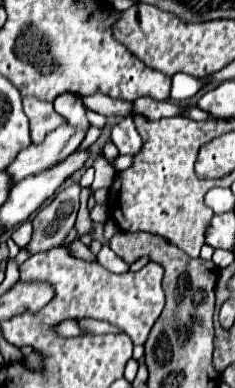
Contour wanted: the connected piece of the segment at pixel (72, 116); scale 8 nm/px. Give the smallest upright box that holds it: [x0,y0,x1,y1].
[55,93,91,130]

